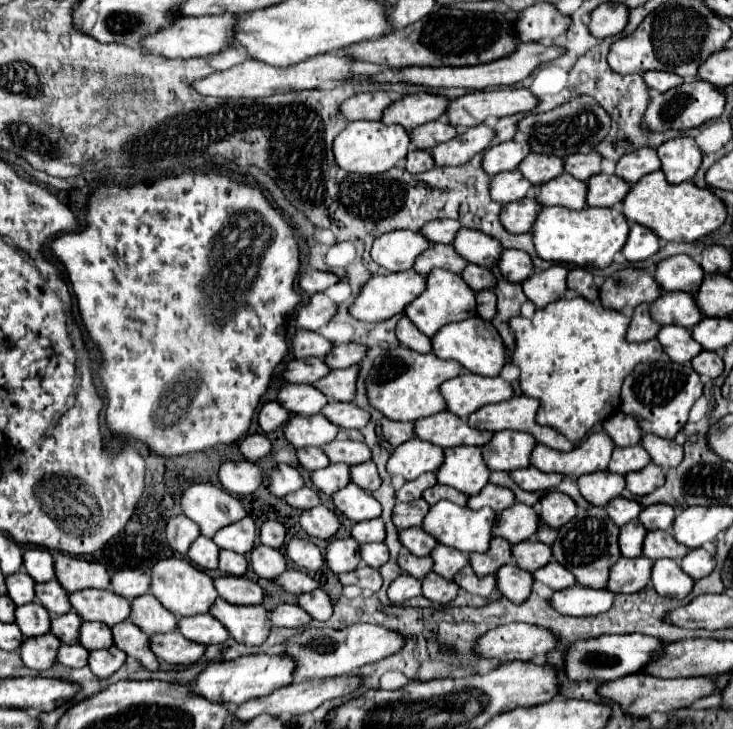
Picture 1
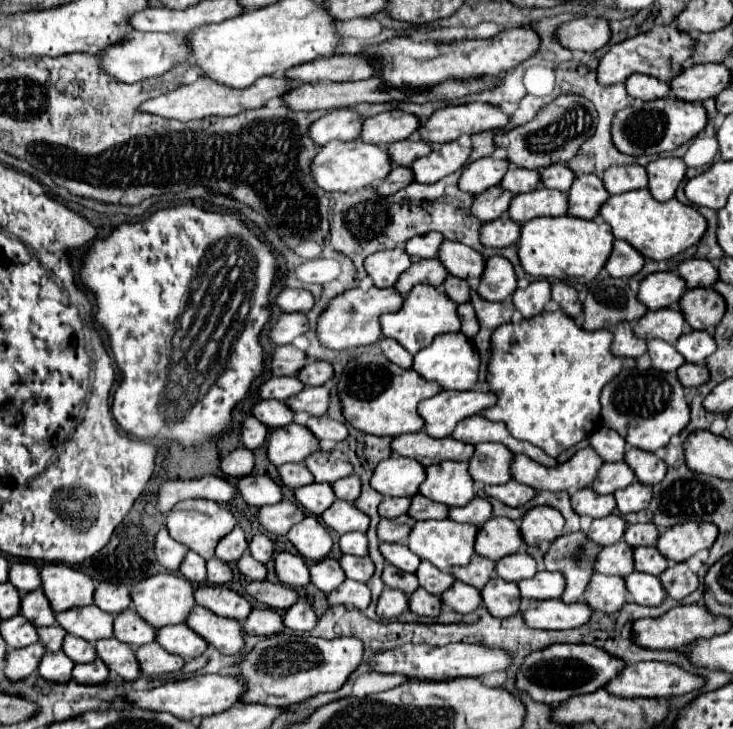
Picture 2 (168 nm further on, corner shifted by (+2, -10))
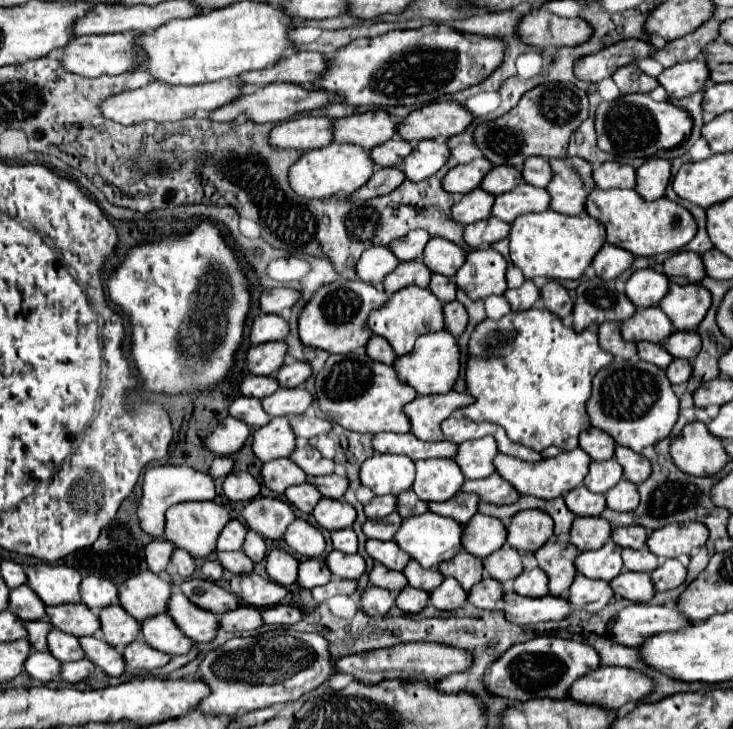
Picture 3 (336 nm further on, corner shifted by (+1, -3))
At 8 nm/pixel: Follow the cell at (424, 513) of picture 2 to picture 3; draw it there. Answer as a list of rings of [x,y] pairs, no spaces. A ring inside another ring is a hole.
[[[405,490],[397,496],[397,512],[403,518],[415,516],[415,514],[425,514],[429,510],[429,504],[419,500],[419,496],[413,490]]]

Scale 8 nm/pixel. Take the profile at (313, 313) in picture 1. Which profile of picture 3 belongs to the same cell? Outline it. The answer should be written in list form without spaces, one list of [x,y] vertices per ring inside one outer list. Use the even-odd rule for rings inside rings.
[[[263,314],[253,320],[249,338],[253,344],[263,344],[273,340],[285,340],[287,334],[289,334],[289,324],[285,318],[277,314]]]

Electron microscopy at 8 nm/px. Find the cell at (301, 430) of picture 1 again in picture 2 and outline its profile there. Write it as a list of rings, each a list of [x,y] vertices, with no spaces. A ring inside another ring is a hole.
[[[288,423],[280,429],[274,429],[268,437],[268,461],[276,467],[284,463],[304,461],[308,455],[320,449],[318,439],[298,423]]]

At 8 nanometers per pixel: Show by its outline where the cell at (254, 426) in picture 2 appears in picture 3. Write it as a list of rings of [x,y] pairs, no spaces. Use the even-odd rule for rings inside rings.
[[[227,416],[213,430],[213,434],[207,436],[205,446],[207,446],[207,450],[211,450],[217,456],[235,454],[237,450],[241,450],[241,446],[249,438],[249,434],[251,434],[251,428],[243,420],[235,420],[233,416]]]

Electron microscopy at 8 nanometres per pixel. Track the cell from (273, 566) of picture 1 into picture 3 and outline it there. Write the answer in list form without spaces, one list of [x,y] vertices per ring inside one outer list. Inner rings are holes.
[[[243,550],[217,552],[217,556],[219,556],[221,566],[229,568],[233,574],[247,574],[247,572],[253,572],[253,568],[255,568],[255,562]]]

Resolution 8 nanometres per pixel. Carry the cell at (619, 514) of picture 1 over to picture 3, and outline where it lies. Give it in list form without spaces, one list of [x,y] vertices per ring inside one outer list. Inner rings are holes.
[[[577,516],[571,526],[571,542],[583,550],[597,550],[611,538],[613,526],[601,516]]]

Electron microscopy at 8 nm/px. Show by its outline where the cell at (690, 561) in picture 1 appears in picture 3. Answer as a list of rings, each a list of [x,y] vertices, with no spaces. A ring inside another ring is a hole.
[[[665,560],[653,574],[655,590],[673,590],[687,580],[687,568],[679,560]]]

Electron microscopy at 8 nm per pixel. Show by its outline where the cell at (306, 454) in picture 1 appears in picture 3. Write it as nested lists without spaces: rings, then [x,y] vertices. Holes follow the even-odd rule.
[[[277,458],[273,462],[267,462],[261,470],[263,482],[267,484],[267,488],[275,490],[275,492],[285,492],[285,488],[293,486],[293,484],[301,484],[307,480],[305,472],[291,460],[291,458]]]

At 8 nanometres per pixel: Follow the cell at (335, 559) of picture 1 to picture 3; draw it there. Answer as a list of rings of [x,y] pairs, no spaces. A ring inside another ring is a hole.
[[[309,558],[309,560],[303,560],[299,564],[299,578],[297,582],[303,586],[303,588],[315,588],[315,586],[323,586],[331,580],[331,572],[327,568],[327,564],[323,560],[317,560],[317,558]]]

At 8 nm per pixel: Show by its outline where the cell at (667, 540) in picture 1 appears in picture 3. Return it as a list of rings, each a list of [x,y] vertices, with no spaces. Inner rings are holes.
[[[623,548],[623,564],[627,570],[637,570],[637,572],[653,572],[659,566],[659,558],[649,550],[633,550],[633,548]]]

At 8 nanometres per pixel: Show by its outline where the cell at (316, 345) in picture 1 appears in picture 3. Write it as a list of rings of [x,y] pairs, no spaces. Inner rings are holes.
[[[265,342],[259,346],[251,346],[247,352],[247,368],[251,374],[275,376],[283,366],[285,356],[287,356],[285,342]]]

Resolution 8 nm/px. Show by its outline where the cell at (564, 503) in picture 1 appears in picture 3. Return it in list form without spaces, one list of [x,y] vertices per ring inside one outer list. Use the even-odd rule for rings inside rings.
[[[521,510],[513,516],[507,542],[519,552],[537,552],[553,534],[553,518],[543,510]]]

